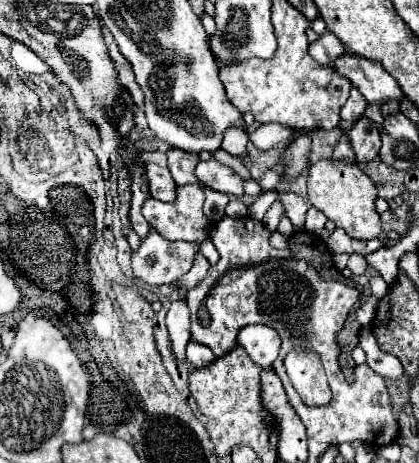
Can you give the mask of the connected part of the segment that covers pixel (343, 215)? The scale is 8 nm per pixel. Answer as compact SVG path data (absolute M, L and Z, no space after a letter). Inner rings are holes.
M321 159L309 167L309 201L313 207L323 211L337 227L341 227L353 239L375 239L381 233L381 219L375 211L377 189L373 181L349 159L333 161Z

